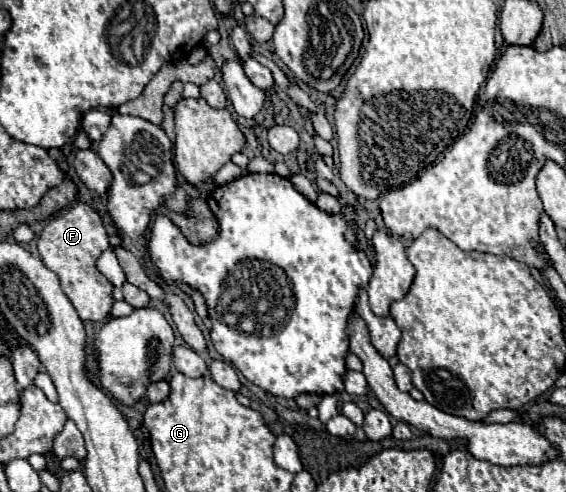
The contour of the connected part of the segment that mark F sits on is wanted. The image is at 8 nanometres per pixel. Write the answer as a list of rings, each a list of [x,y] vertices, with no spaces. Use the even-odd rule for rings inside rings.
[[[77,204],[65,210],[61,216],[51,220],[43,228],[37,248],[43,258],[43,264],[59,276],[61,288],[71,300],[71,304],[75,306],[79,318],[93,320],[93,322],[97,320],[105,322],[111,316],[111,308],[115,300],[111,292],[113,284],[95,268],[95,262],[101,256],[101,252],[111,248],[99,214],[87,204]]]

